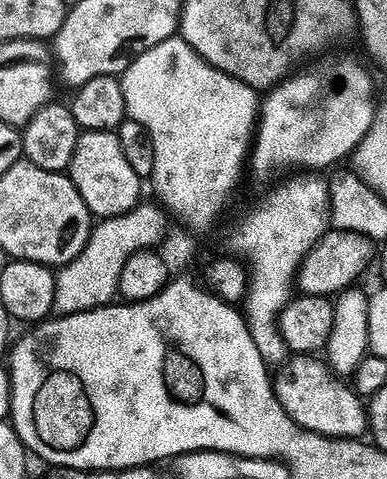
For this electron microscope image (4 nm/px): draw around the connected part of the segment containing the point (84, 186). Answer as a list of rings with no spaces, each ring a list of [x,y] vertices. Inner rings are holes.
[[[82,132],[68,175],[94,218],[128,213],[143,199],[144,181],[132,170],[128,158],[124,158],[120,138],[113,132]]]

